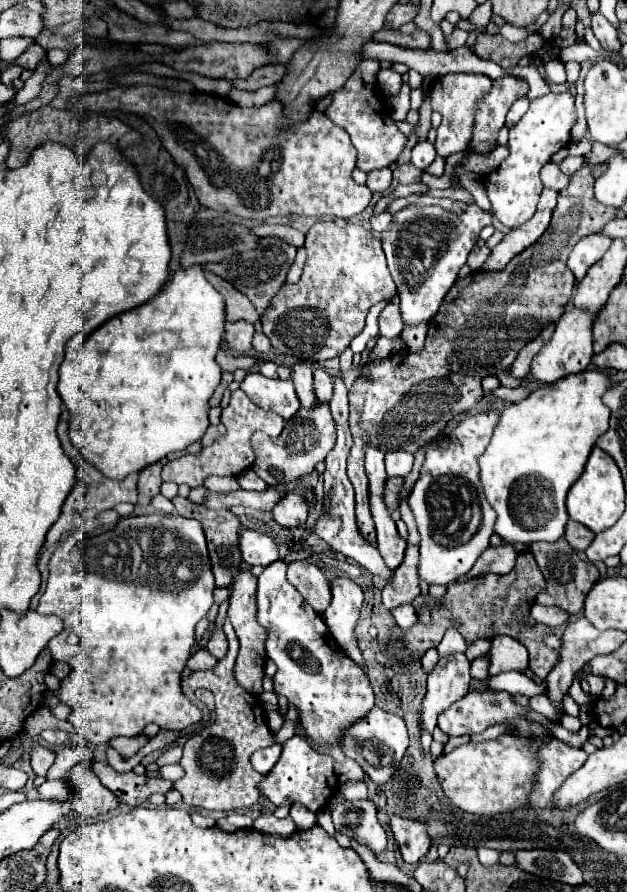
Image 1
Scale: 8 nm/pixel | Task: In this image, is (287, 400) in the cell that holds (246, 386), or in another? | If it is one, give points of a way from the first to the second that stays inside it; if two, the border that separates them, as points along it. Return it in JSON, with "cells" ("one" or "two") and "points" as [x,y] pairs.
{"cells":"one","points":[[266,393]]}

